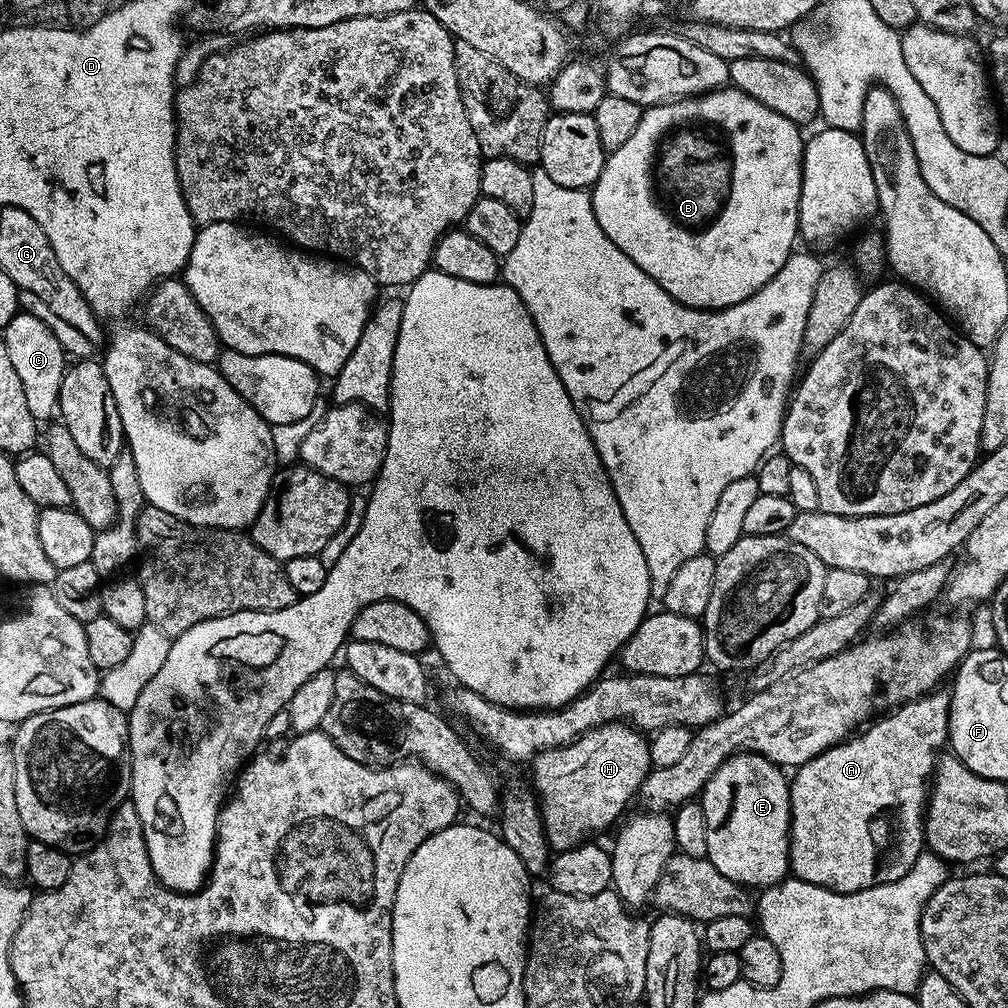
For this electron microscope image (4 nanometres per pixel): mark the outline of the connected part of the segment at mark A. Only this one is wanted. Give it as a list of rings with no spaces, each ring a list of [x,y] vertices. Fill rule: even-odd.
[[[933,690],[926,696],[920,696],[917,700],[909,700],[907,704],[901,704],[891,709],[890,714],[876,718],[881,718],[881,720],[873,719],[859,734],[853,735],[847,740],[841,740],[840,743],[826,749],[822,754],[810,758],[810,762],[795,769],[788,789],[792,803],[788,867],[795,879],[810,882],[814,886],[829,888],[832,892],[861,892],[886,882],[898,882],[898,878],[902,878],[902,874],[906,874],[914,866],[914,862],[926,848],[924,843],[924,813],[926,801],[930,796],[930,781],[936,770],[936,761],[942,752],[940,747],[945,747],[948,744],[948,701],[950,696],[947,691],[940,691]]]

